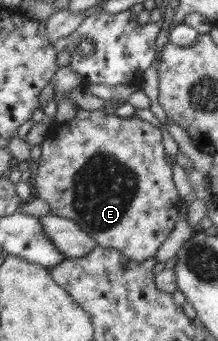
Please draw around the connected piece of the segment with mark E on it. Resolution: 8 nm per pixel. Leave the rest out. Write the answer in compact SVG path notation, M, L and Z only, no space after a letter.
M104 108L90 111L89 117L86 119L79 119L75 116L71 121L59 124L57 127L57 136L53 131L53 139L45 139L41 145L41 156L39 157L37 176L34 180L35 193L37 198L43 200L49 205L50 213L66 217L66 219L72 220L84 233L87 233L96 245L119 250L122 256L131 259L131 261L137 261L143 263L147 259L155 256L159 247L168 238L171 232L175 228L175 222L180 212L182 201L180 195L173 183L172 165L167 163L165 158L165 150L163 148L161 128L153 126L150 122L147 122L144 117L138 117L133 115L131 117L122 118L121 116L115 116L105 114Z

